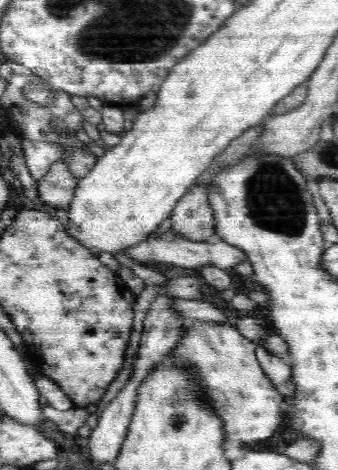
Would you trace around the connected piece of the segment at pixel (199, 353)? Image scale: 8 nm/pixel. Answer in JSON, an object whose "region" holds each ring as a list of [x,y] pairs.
{"region":[[[194,322],[192,326],[184,325],[184,336],[176,344],[175,358],[187,363],[194,363],[198,371],[198,378],[202,378],[202,390],[208,390],[208,398],[212,398],[212,406],[223,419],[224,434],[226,438],[238,438],[242,442],[256,442],[266,440],[274,436],[280,422],[284,420],[284,414],[280,412],[284,396],[272,385],[266,371],[260,366],[256,358],[255,348],[257,344],[244,338],[241,332],[233,324],[218,324],[217,322]]]}

